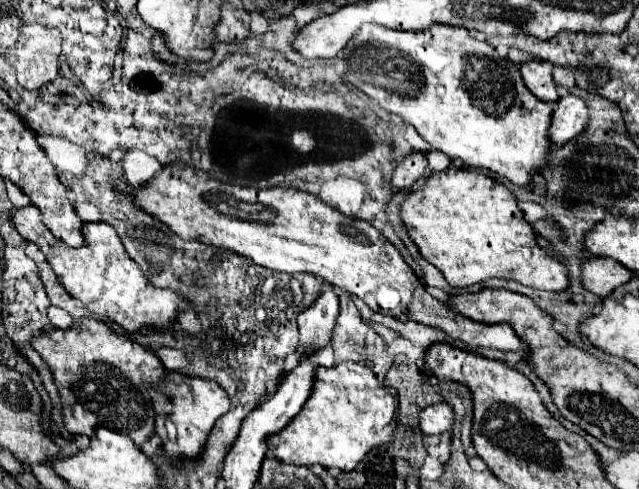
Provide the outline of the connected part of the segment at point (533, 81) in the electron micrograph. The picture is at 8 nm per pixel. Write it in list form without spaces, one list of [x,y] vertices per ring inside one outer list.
[[[530,60],[520,64],[520,74],[524,80],[524,86],[532,90],[532,94],[548,104],[554,104],[558,100],[556,84],[552,80],[552,68],[554,64],[544,60]]]

